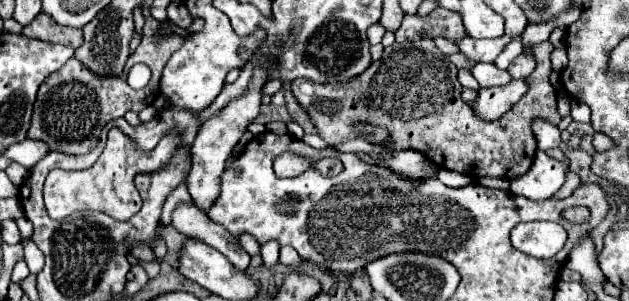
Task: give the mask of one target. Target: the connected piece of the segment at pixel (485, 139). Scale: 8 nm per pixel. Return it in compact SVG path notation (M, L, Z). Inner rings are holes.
M421 40L421 48L417 48L413 42L395 42L389 48L385 48L381 60L373 62L363 74L339 82L339 84L315 84L311 80L297 78L291 82L291 92L301 104L301 108L311 116L311 122L319 130L319 136L327 144L341 144L347 140L355 140L355 124L371 124L377 128L385 128L389 132L389 144L395 150L417 150L425 154L429 160L433 160L441 168L449 168L453 172L469 174L476 177L500 177L511 180L527 172L529 162L535 158L535 144L537 138L533 134L533 122L535 120L551 120L551 124L559 124L559 114L557 114L557 102L555 102L555 90L549 82L551 76L551 52L553 46L549 42L543 42L535 46L535 58L537 58L537 68L535 72L527 78L529 80L529 90L527 94L515 104L509 112L505 112L499 120L487 122L481 120L467 102L461 98L461 82L457 78L457 66L435 46L433 40Z

